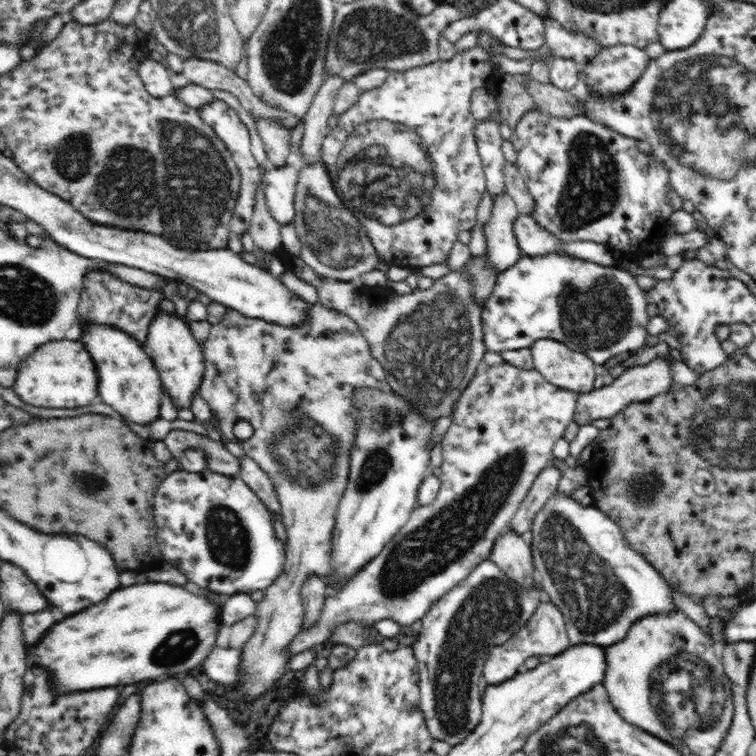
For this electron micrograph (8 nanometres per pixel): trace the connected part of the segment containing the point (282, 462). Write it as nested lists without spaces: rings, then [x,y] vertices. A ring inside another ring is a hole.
[[[315,302],[309,306],[301,323],[300,326],[287,328],[266,320],[248,318],[227,307],[222,322],[214,325],[208,339],[201,343],[205,369],[198,391],[209,404],[224,439],[238,442],[247,456],[255,460],[270,477],[278,495],[281,521],[287,534],[284,568],[280,576],[264,590],[263,599],[258,602],[256,610],[258,628],[242,646],[240,667],[243,680],[236,686],[242,687],[246,704],[251,698],[264,695],[276,687],[286,671],[292,658],[287,655],[286,647],[303,629],[304,607],[300,590],[304,580],[308,576],[324,579],[330,574],[332,532],[350,474],[349,452],[356,430],[350,418],[353,392],[358,387],[382,389],[387,386],[384,367],[372,356],[368,341],[356,321],[348,315]],[[238,420],[252,424],[253,434],[250,438],[240,440],[234,435],[232,428]]]

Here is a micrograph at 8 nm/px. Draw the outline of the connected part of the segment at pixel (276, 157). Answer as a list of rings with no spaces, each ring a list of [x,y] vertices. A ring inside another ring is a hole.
[[[258,117],[255,119],[255,128],[264,143],[264,150],[272,167],[286,165],[286,158],[290,153],[290,128],[280,121]]]

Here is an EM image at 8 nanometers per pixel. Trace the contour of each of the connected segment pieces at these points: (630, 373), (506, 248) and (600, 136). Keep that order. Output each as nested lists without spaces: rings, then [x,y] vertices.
[[[657,357],[655,360],[645,365],[638,365],[626,369],[613,383],[604,385],[599,389],[589,393],[580,393],[576,400],[576,410],[573,420],[579,426],[592,424],[599,418],[611,418],[617,412],[620,412],[626,405],[631,402],[643,401],[653,396],[667,393],[672,390],[672,375],[670,375],[670,361],[668,359]]]
[[[507,193],[494,197],[492,215],[484,225],[486,239],[486,263],[494,267],[496,273],[514,266],[523,253],[514,235],[514,222],[519,211],[512,197]]]
[[[529,110],[521,116],[515,130],[511,134],[510,140],[516,151],[516,165],[518,170],[524,177],[528,193],[536,201],[536,210],[532,212],[532,218],[535,218],[542,229],[550,232],[550,234],[554,235],[564,245],[579,241],[591,241],[600,245],[606,245],[611,250],[630,252],[633,258],[652,254],[659,248],[664,235],[669,232],[670,215],[682,209],[683,198],[677,195],[672,188],[668,170],[664,168],[662,162],[658,162],[654,156],[648,156],[648,154],[640,152],[638,146],[636,146],[636,140],[633,138],[623,136],[610,127],[588,118],[586,115],[571,116],[566,119],[564,117],[552,116],[541,110]]]

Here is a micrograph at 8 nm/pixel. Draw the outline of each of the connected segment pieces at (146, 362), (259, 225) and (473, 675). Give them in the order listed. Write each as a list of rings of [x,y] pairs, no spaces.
[[[90,324],[88,328],[84,328],[82,336],[80,336],[80,329],[78,329],[78,340],[86,347],[95,364],[96,372],[98,372],[98,394],[104,404],[112,406],[128,423],[137,422],[144,425],[160,417],[163,388],[158,369],[152,362],[146,346],[140,345],[140,341],[136,341],[135,338],[123,332],[123,330],[119,330],[115,326],[107,326],[106,324]]]
[[[262,185],[256,190],[254,212],[249,233],[254,241],[255,248],[262,252],[273,253],[281,247],[282,224],[273,218],[266,203],[266,197]]]
[[[490,558],[482,561],[468,576],[451,591],[445,592],[431,604],[421,618],[422,629],[412,644],[412,652],[418,663],[420,709],[425,717],[430,735],[452,747],[461,744],[481,722],[483,714],[482,692],[478,688],[483,676],[484,662],[492,646],[504,644],[519,628],[522,628],[534,614],[545,596],[543,588],[536,582],[533,587],[522,587],[503,574],[502,569]]]

